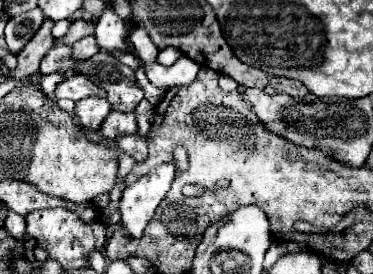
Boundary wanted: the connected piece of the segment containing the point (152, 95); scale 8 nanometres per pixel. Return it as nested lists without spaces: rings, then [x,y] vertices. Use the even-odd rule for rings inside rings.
[[[144,66],[136,72],[136,78],[138,78],[138,84],[140,84],[140,88],[144,90],[144,98],[152,104],[152,106],[156,106],[160,100],[162,100],[162,94],[164,94],[164,90],[158,90],[156,86],[152,86],[150,82],[148,82],[148,78],[144,76]]]

